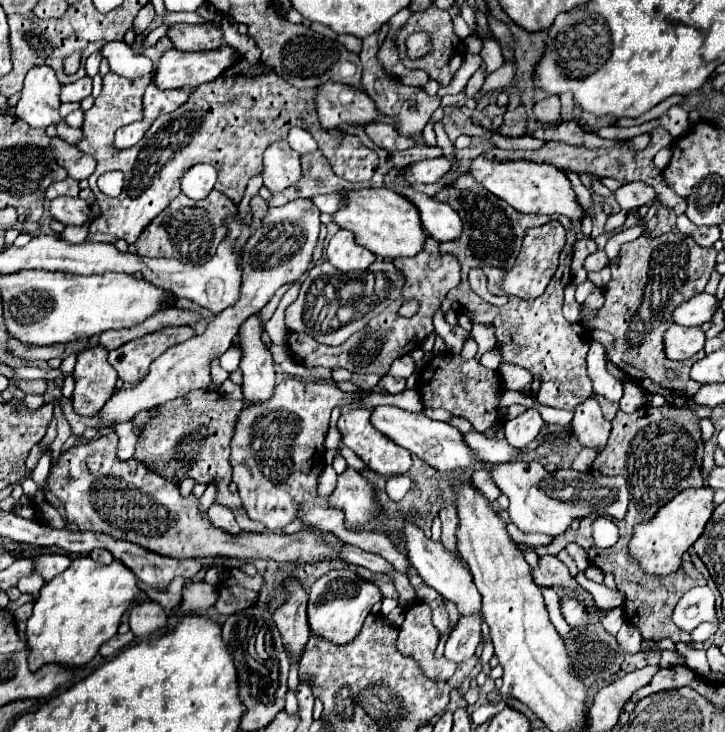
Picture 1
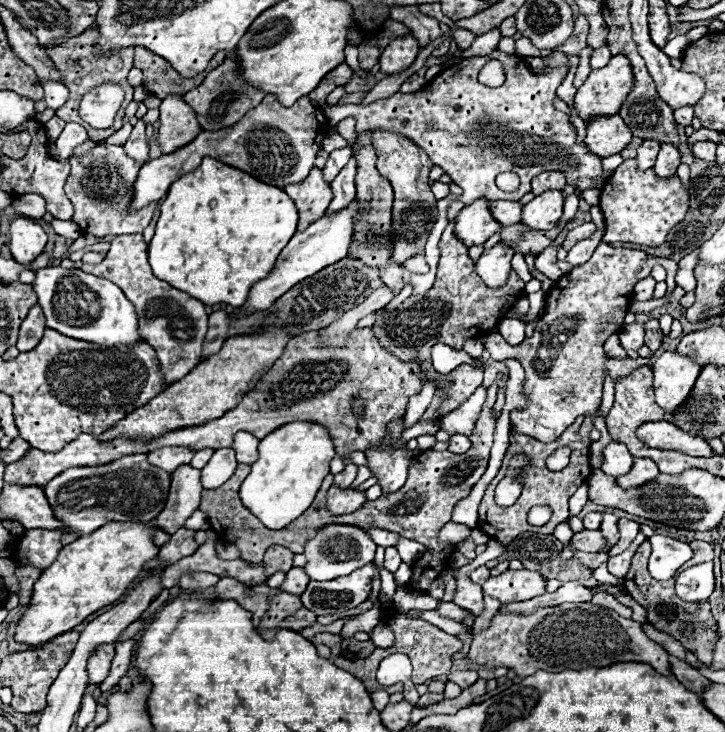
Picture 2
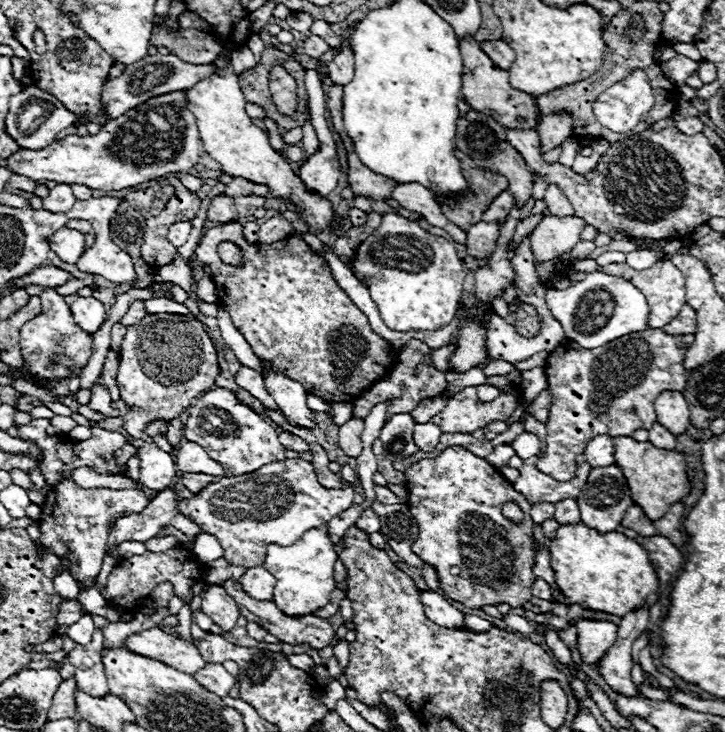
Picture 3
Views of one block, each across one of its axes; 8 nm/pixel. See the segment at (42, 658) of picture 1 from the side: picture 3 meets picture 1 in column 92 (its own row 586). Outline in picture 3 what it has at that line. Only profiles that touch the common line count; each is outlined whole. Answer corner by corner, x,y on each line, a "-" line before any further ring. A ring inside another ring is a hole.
584,524
558,526
556,538
550,540
550,556
556,582
570,604
624,616
644,604
652,606
656,602
658,578
646,550
620,532
600,534

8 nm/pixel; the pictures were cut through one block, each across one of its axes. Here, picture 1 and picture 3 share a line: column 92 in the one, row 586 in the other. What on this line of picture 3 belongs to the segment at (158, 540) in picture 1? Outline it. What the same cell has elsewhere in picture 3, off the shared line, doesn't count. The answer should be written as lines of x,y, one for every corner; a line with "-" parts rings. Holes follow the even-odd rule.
450,446
442,450
436,458
422,458
416,464
408,466
404,474
408,478
408,506
420,528
412,550
424,562
430,562
436,568
442,590
452,600
468,608
480,608
482,604
496,606
500,602
506,602
512,608
522,608
530,600
532,584
536,580
536,576
532,574
534,548
530,534
534,522
530,518
530,502
520,492
516,492
512,484
508,484
508,480
492,464
488,464
480,456
474,456
462,446
-
504,502
516,502
522,508
524,518
520,524
514,524
504,518
-
450,566
460,566
468,570
462,570
460,576
450,576

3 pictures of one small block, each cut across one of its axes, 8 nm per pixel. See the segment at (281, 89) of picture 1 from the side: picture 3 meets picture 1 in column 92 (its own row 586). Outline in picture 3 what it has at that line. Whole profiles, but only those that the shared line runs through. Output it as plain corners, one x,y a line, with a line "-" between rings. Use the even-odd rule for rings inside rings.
176,546
166,552
154,554
154,552
144,552
142,556
132,556
124,558
118,562
118,566
110,572
106,588
100,590
100,594
110,602
110,606
120,606
124,610
132,610
140,606
140,598
150,598
148,594
162,582
170,582
174,586
174,594
182,598
184,602
190,602
192,598
192,586
202,580
204,576
204,564
186,548
-
226,580
226,582
222,584
222,588
224,588
228,594
232,594
232,598
238,602
240,608
256,614
260,620
266,620
266,622
256,622
256,624
260,624
264,630
268,630
270,634
274,634
274,636
276,636
278,640
282,640
282,642
288,642
288,644
304,644
304,642
308,642
312,648
320,650
320,648
328,646
328,644
334,640
334,628
332,628
330,622
324,620
324,618
316,618
316,616
312,616
312,614
306,616
306,618
290,618
290,616
282,614
282,610
278,610
278,606
276,606
274,602
258,602
258,600
250,598
250,596
242,590
242,586
240,586
238,580

